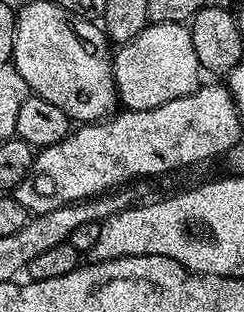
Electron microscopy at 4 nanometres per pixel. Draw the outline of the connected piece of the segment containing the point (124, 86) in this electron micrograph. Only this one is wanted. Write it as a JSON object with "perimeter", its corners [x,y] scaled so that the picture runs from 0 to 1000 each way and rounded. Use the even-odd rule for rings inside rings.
{"perimeter":[[[721,67],[602,80],[574,112],[557,112],[557,125],[480,147],[459,205],[484,317],[516,349],[607,356],[791,298],[820,272],[820,212],[803,189],[803,151],[787,151],[787,112],[758,77]]]}

